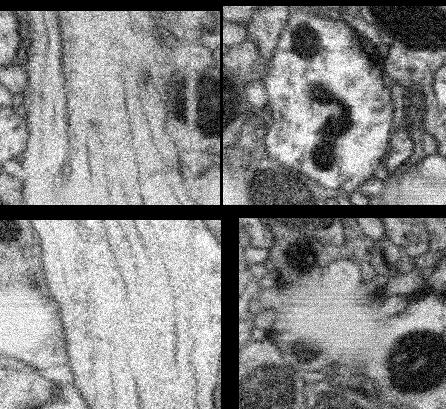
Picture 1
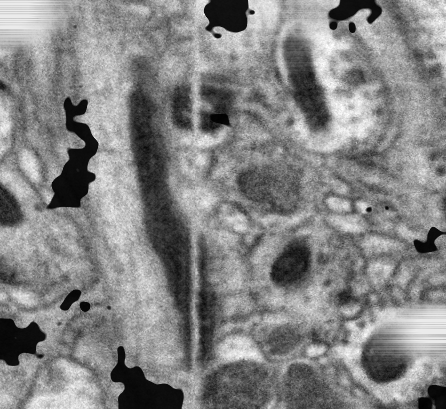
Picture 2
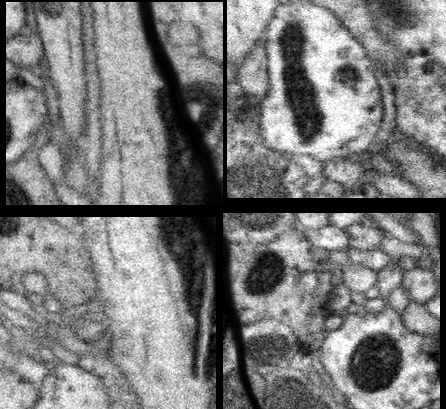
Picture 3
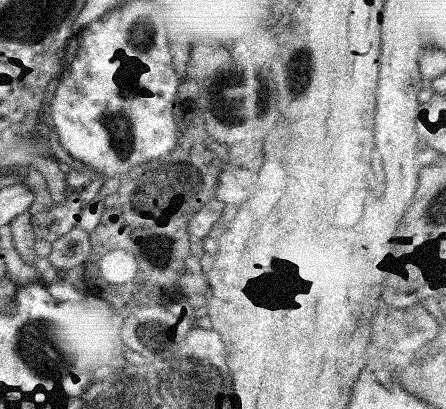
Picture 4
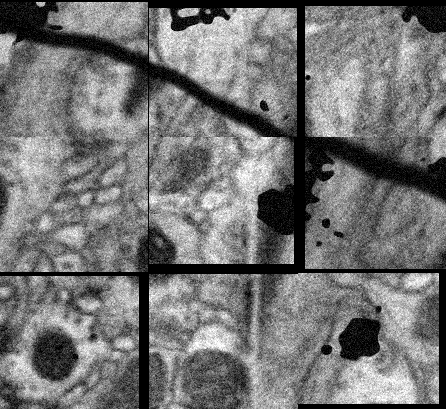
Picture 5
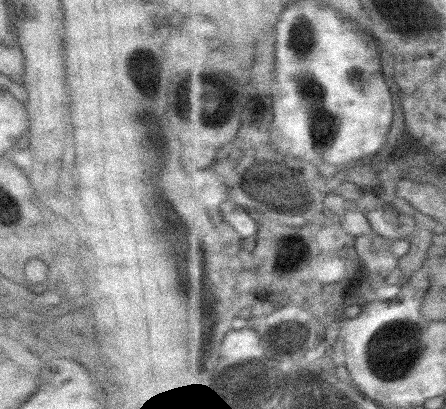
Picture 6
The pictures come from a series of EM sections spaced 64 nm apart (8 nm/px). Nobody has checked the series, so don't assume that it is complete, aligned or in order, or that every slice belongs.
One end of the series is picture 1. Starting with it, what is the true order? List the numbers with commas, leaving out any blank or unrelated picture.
1, 4, 6, 3, 2, 5

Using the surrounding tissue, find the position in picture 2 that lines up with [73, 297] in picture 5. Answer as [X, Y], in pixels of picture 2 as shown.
[365, 301]

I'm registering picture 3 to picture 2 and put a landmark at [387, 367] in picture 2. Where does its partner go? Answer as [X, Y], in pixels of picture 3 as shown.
[372, 378]

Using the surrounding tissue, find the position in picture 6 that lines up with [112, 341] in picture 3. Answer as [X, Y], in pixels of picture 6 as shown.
[105, 334]

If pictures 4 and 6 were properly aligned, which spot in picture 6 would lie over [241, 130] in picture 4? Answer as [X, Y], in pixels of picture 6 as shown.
[204, 130]

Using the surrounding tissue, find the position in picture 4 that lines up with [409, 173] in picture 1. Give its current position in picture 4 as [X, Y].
[35, 167]

